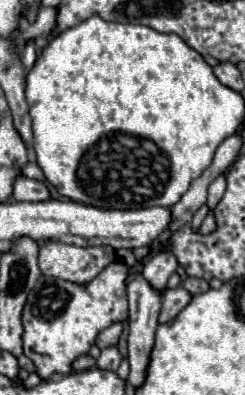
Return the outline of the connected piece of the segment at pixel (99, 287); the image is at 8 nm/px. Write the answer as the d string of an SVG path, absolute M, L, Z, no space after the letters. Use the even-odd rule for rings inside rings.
M122 261L108 265L94 281L86 285L76 285L46 275L38 277L24 305L22 341L24 341L24 355L32 359L36 373L42 379L72 373L72 363L80 355L86 355L90 351L100 331L104 331L116 321L128 319L126 277L128 267Z

